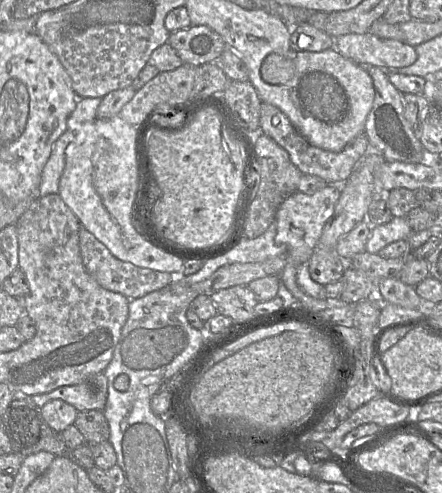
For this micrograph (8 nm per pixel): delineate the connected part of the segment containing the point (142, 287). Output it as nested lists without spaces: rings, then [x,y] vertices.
[[[81,226],[79,230],[79,247],[83,265],[90,276],[104,289],[120,293],[129,300],[143,297],[150,292],[168,286],[176,279],[185,277],[183,273],[170,274],[167,272],[154,271],[121,261],[113,256],[109,249],[83,226]]]

